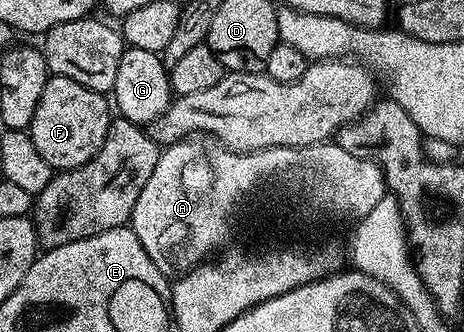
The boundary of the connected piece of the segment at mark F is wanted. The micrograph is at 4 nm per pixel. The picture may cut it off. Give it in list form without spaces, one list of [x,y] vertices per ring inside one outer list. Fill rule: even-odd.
[[[50,75],[47,85],[43,85],[43,93],[39,93],[35,115],[27,128],[31,141],[35,141],[35,149],[39,149],[39,157],[43,157],[54,172],[87,165],[87,161],[99,153],[109,132],[109,107],[111,111],[110,100],[102,92],[79,85],[79,81],[71,81],[71,77]]]

